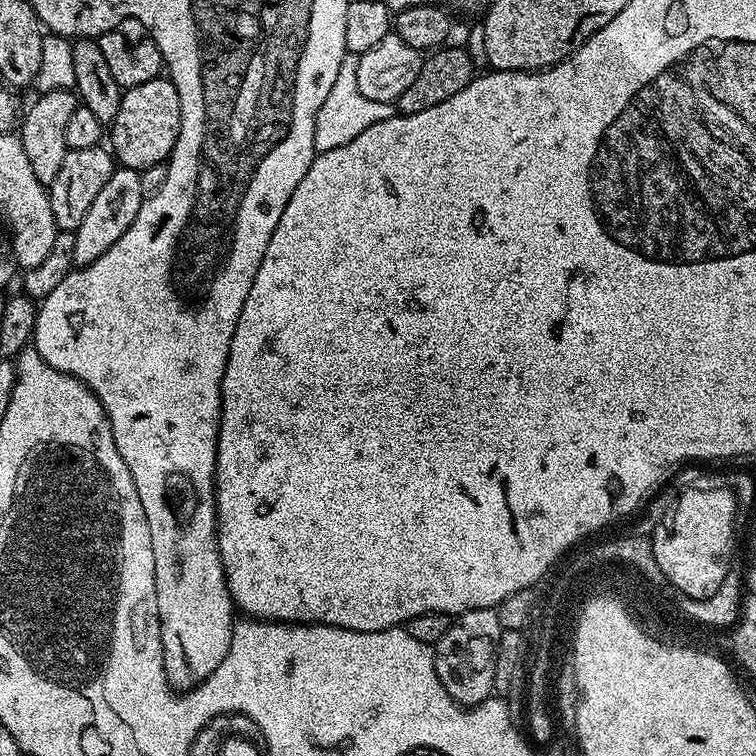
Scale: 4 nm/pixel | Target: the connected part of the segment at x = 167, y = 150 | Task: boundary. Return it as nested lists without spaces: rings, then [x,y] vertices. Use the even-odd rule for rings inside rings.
[[[157,78],[150,82],[142,82],[142,86],[123,89],[118,118],[114,118],[110,125],[110,151],[123,167],[143,170],[167,161],[178,142],[179,133],[178,90],[171,80]]]

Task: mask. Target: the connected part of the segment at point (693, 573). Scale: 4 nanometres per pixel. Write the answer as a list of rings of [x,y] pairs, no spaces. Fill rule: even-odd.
[[[705,486],[700,489],[681,491],[670,512],[670,524],[671,522],[672,533],[669,536],[656,534],[651,537],[657,564],[669,583],[682,594],[694,599],[705,599],[718,590],[718,586],[722,584],[734,564],[732,562],[732,535],[736,536],[738,532],[735,526],[735,499],[727,487]]]

